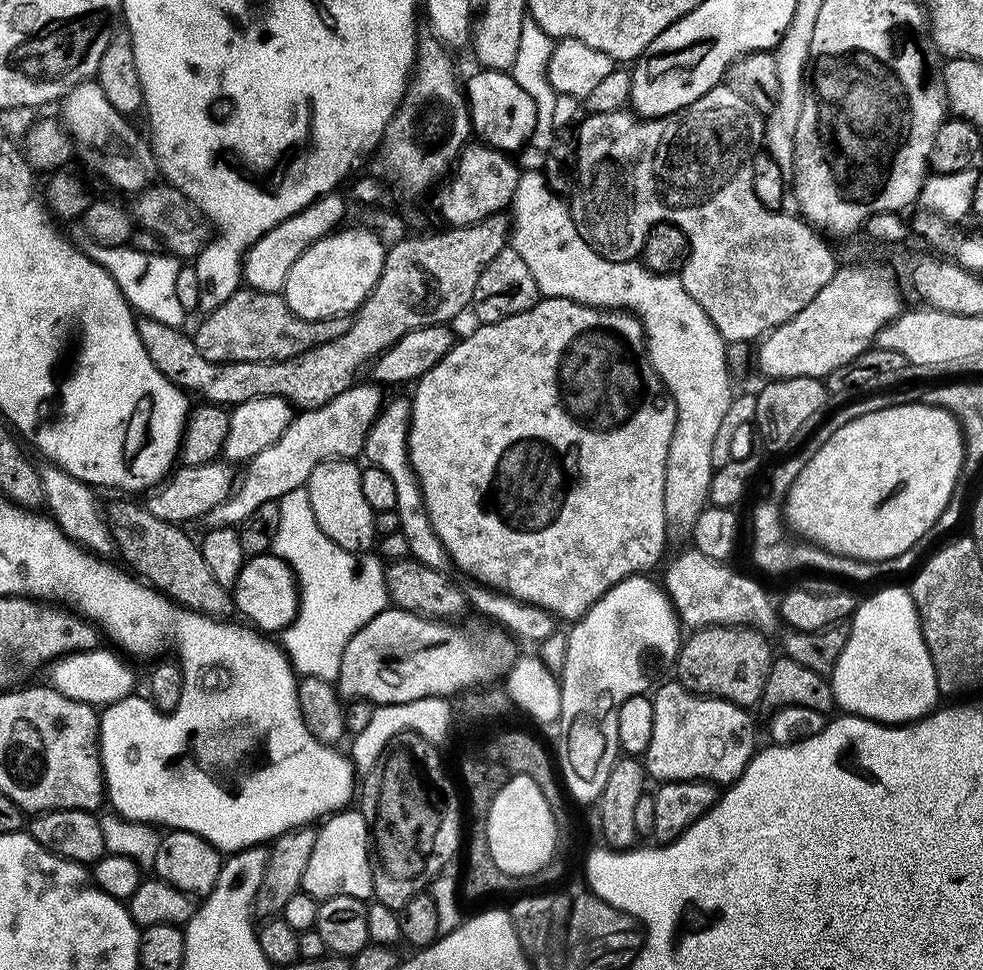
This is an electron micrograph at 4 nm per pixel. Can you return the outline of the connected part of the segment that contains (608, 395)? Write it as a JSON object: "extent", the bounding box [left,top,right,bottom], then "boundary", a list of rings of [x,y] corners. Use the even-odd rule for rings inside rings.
{"extent":[408,296,676,622],"boundary":[[[549,296],[541,298],[537,304],[530,306],[530,310],[522,310],[522,314],[514,314],[510,318],[502,318],[502,322],[493,324],[480,324],[469,334],[465,340],[457,339],[453,343],[452,349],[434,366],[425,376],[421,376],[415,381],[414,389],[416,393],[410,396],[412,413],[408,423],[408,460],[412,464],[412,469],[416,471],[416,476],[420,479],[420,489],[424,492],[424,505],[426,514],[430,518],[430,526],[434,534],[442,542],[442,546],[447,550],[451,563],[456,564],[460,572],[465,572],[468,576],[477,576],[481,585],[495,590],[505,596],[513,596],[516,600],[524,604],[533,604],[536,608],[541,608],[543,612],[548,612],[557,621],[568,620],[575,622],[583,618],[588,610],[611,587],[616,583],[622,582],[628,576],[647,573],[660,560],[660,555],[664,552],[664,543],[670,540],[668,530],[668,519],[664,509],[664,487],[666,486],[666,458],[670,450],[670,438],[674,436],[674,426],[676,425],[676,407],[664,390],[663,384],[657,378],[652,364],[646,355],[646,341],[644,338],[644,328],[639,320],[630,312],[623,310],[605,310],[602,308],[591,308],[585,304],[579,304],[566,298]]]}

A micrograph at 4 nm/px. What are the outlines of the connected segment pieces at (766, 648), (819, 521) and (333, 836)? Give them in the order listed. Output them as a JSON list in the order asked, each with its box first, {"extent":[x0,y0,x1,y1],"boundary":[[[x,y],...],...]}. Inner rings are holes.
[{"extent":[674,624,774,709],"boundary":[[[715,624],[709,628],[698,628],[692,636],[683,641],[675,658],[674,676],[682,686],[686,686],[699,696],[717,696],[734,702],[739,708],[751,709],[752,704],[760,704],[766,686],[766,674],[774,659],[774,648],[768,645],[769,637],[755,628],[742,628],[735,624]]]},{"extent":[782,402,965,560],"boundary":[[[919,402],[895,404],[862,414],[854,422],[846,422],[842,430],[834,430],[806,466],[802,466],[798,478],[794,478],[782,501],[782,515],[799,539],[817,544],[835,556],[889,560],[927,537],[942,510],[954,498],[952,491],[965,464],[964,433],[951,412]]]},{"extent":[300,810,372,902],"boundary":[[[341,810],[332,813],[323,821],[323,824],[324,829],[321,827],[316,833],[314,850],[311,851],[310,860],[302,874],[302,882],[300,883],[302,891],[310,894],[317,902],[329,900],[335,896],[349,896],[367,901],[372,896],[372,854],[366,818],[359,810]]]}]

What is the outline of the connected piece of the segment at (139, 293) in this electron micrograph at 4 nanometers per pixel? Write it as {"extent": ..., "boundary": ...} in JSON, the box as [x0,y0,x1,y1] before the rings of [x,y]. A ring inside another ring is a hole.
{"extent":[87,243,186,328],"boundary":[[[93,243],[91,247],[87,249],[88,256],[101,264],[110,274],[110,278],[114,278],[114,282],[118,282],[120,293],[140,316],[148,316],[171,328],[180,328],[183,325],[186,313],[174,294],[178,270],[182,266],[177,257],[171,254],[140,253],[129,246],[115,248]]]}

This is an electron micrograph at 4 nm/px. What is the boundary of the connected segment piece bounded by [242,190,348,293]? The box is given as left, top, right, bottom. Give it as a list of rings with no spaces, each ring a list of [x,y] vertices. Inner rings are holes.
[[[333,190],[320,196],[311,204],[303,208],[298,214],[278,222],[274,230],[266,230],[249,246],[244,253],[242,261],[242,280],[247,287],[259,292],[283,293],[286,286],[286,274],[290,274],[290,266],[314,246],[323,236],[331,236],[345,223],[344,215],[348,212],[348,200],[340,193]]]

